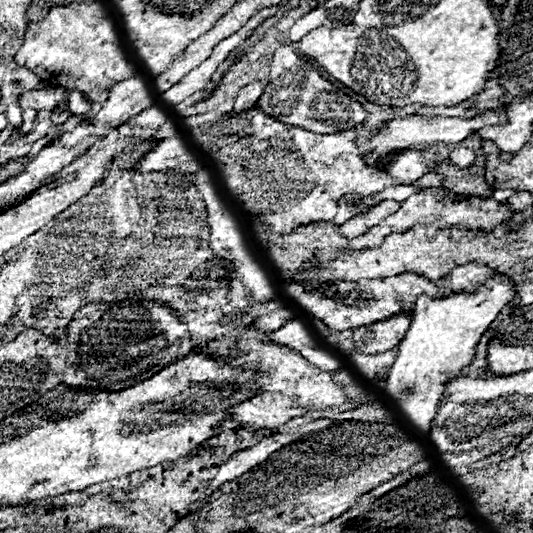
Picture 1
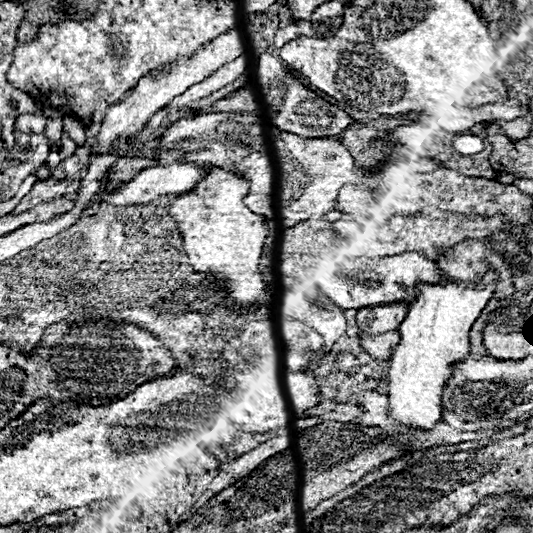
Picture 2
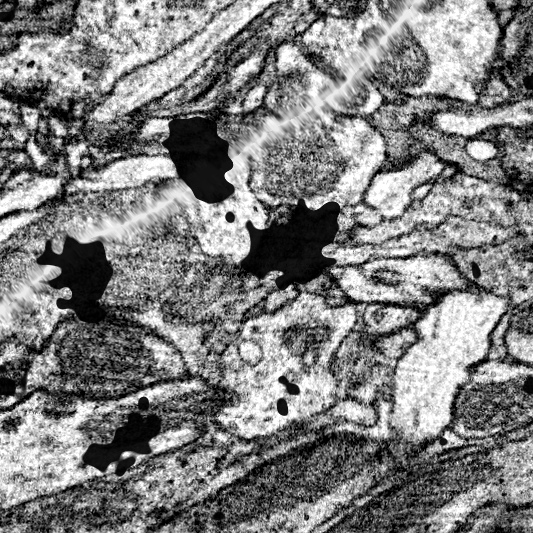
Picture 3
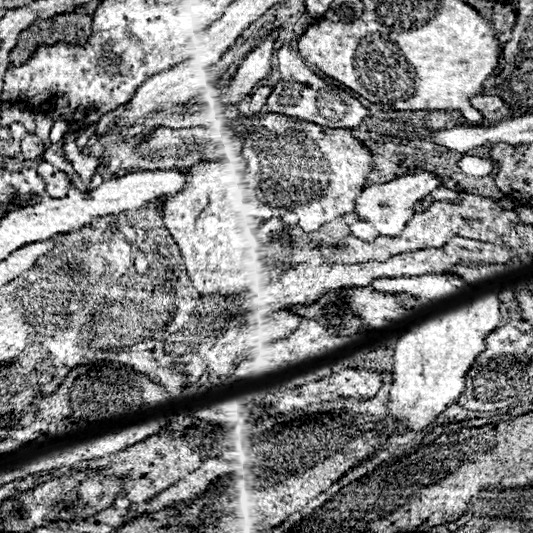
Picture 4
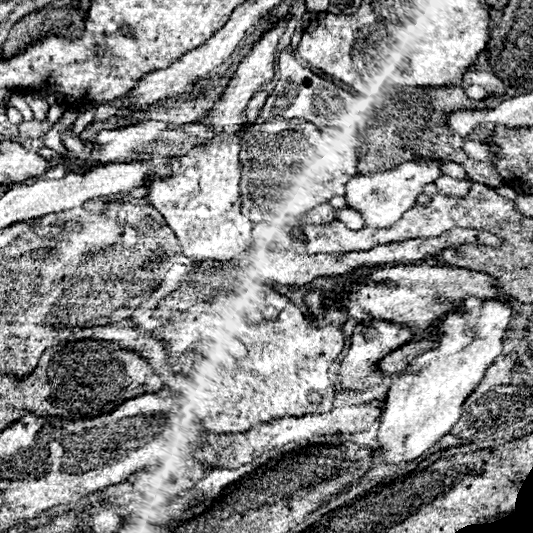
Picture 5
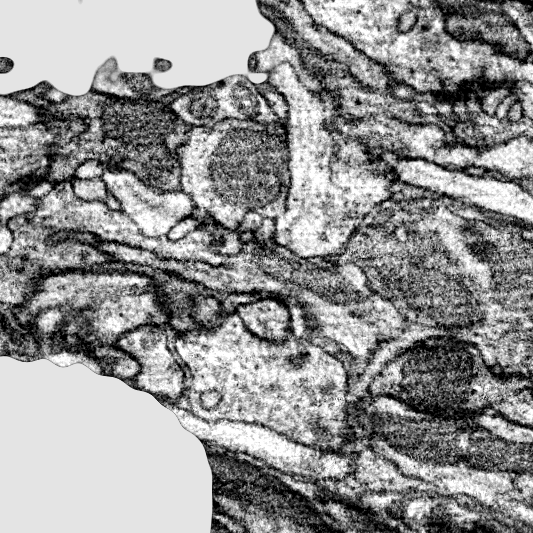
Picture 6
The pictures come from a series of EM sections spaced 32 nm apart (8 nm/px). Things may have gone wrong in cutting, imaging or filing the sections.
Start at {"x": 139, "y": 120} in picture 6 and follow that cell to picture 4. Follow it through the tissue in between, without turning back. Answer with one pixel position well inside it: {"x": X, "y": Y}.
{"x": 403, "y": 140}

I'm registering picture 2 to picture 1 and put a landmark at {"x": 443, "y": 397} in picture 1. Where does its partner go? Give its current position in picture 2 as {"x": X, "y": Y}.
{"x": 443, "y": 377}

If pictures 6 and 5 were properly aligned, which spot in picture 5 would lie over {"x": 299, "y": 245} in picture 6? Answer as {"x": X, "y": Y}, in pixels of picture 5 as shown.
{"x": 228, "y": 248}

